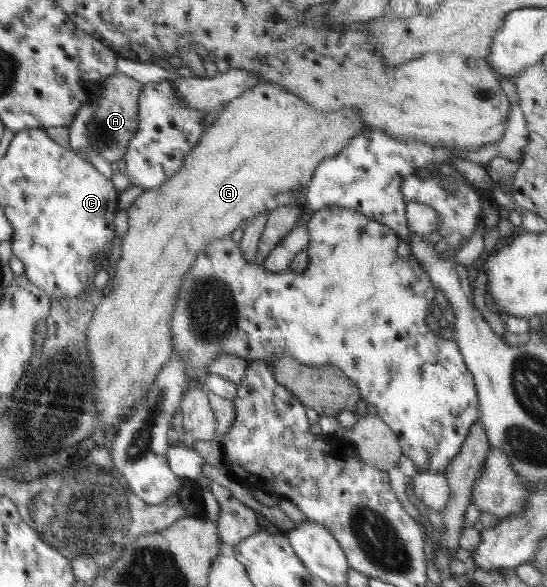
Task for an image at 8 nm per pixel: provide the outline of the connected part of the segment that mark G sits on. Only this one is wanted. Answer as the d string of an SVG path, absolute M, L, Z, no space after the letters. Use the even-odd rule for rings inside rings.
M262 82L252 89L248 89L241 93L236 99L229 102L227 106L218 114L218 118L208 126L203 137L198 141L196 148L189 153L185 159L184 166L179 173L176 173L170 180L164 181L160 187L144 190L128 207L128 231L122 238L120 249L122 254L118 259L114 277L112 277L113 289L104 295L104 300L94 307L92 319L88 324L88 334L86 334L86 349L90 353L92 359L92 371L94 371L94 381L96 381L96 411L98 411L98 421L102 421L106 427L117 427L132 413L132 409L140 402L140 399L148 393L152 383L156 381L156 375L162 371L162 367L168 363L173 355L174 343L172 343L172 335L170 335L170 316L174 310L174 302L176 302L176 294L180 288L182 277L190 270L192 263L196 260L198 252L204 250L204 246L214 239L222 239L231 237L232 232L243 227L256 214L260 214L265 209L271 206L273 198L276 194L286 193L298 184L308 185L316 167L324 160L330 157L335 157L348 144L348 141L358 134L364 133L364 122L360 118L360 114L354 108L342 108L335 112L327 112L324 110L316 110L312 108L308 102L302 98L292 94L290 90L272 84L272 82Z

